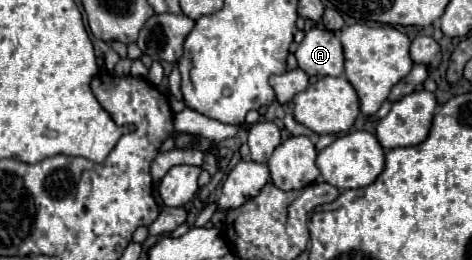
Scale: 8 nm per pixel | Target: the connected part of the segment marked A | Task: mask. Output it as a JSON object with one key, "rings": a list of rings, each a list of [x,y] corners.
{"rings":[[[317,30],[305,34],[295,58],[299,68],[309,76],[341,76],[343,74],[343,48],[341,40],[329,30]]]}

